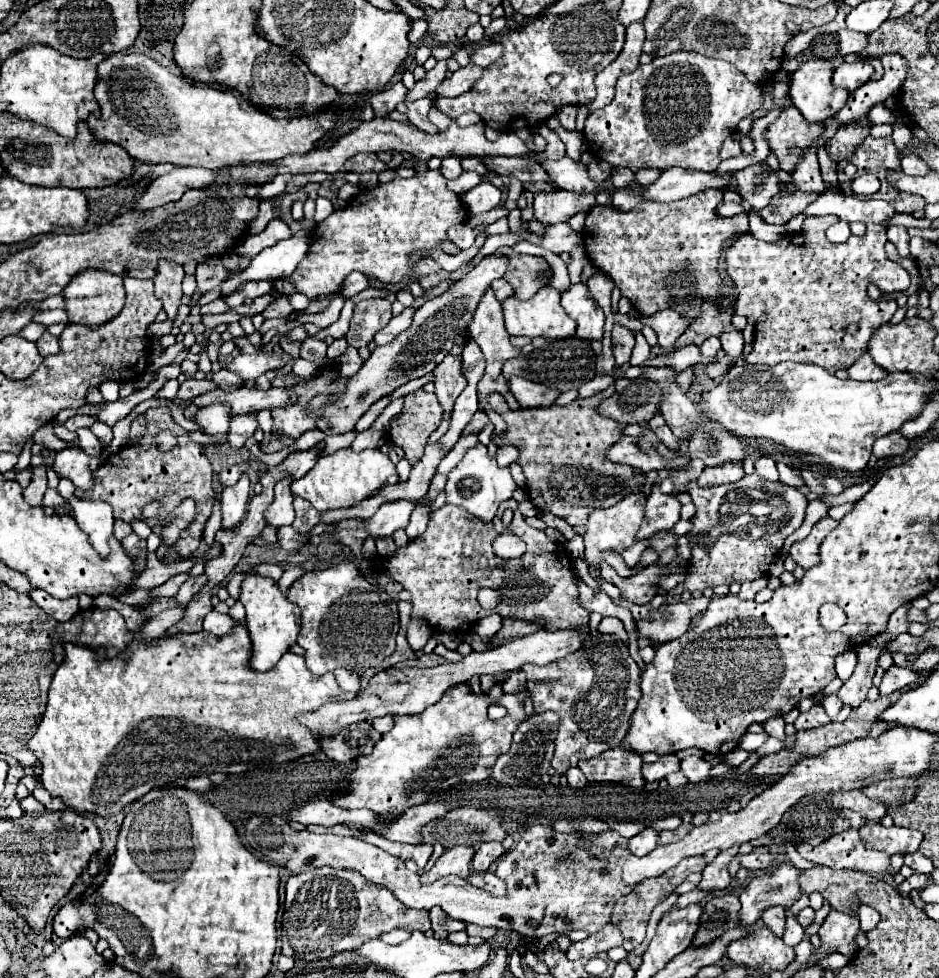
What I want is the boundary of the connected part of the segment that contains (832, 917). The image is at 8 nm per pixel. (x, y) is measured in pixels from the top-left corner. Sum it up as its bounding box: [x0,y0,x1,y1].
[818,903,860,957]

